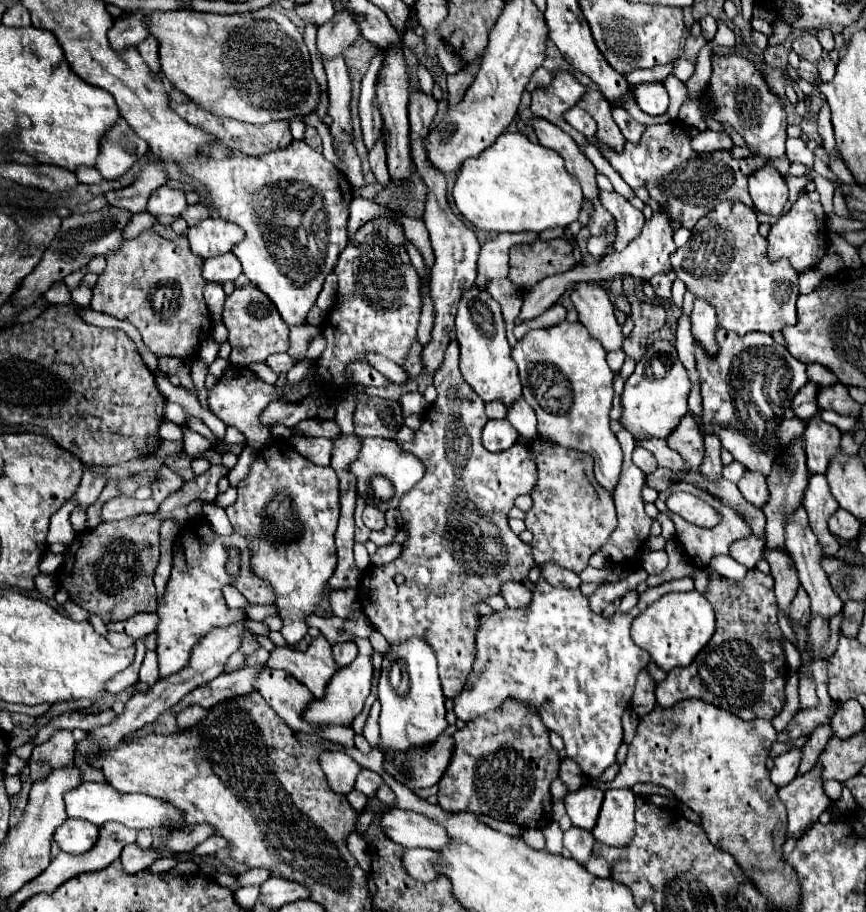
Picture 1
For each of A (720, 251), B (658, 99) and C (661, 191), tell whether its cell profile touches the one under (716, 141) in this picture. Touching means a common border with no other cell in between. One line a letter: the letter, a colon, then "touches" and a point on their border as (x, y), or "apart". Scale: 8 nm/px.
A: apart
B: apart
C: touches (701, 152)

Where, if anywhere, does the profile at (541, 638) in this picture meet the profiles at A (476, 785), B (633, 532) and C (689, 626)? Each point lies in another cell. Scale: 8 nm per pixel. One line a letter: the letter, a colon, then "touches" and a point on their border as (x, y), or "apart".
A: touches (519, 702)
B: apart
C: touches (642, 611)

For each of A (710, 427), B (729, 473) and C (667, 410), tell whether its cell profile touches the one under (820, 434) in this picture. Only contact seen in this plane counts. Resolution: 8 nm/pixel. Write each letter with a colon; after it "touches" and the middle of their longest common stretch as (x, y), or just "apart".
A: touches (805, 430)
B: apart
C: apart

